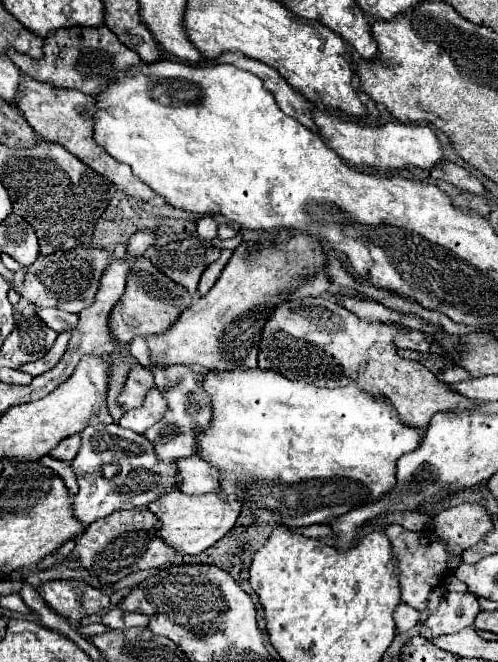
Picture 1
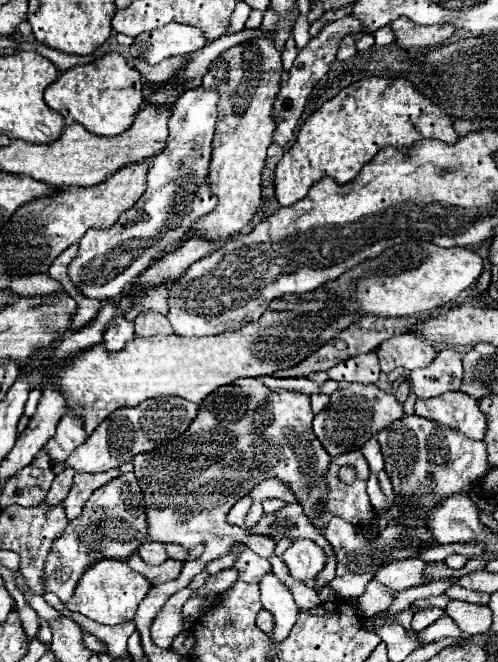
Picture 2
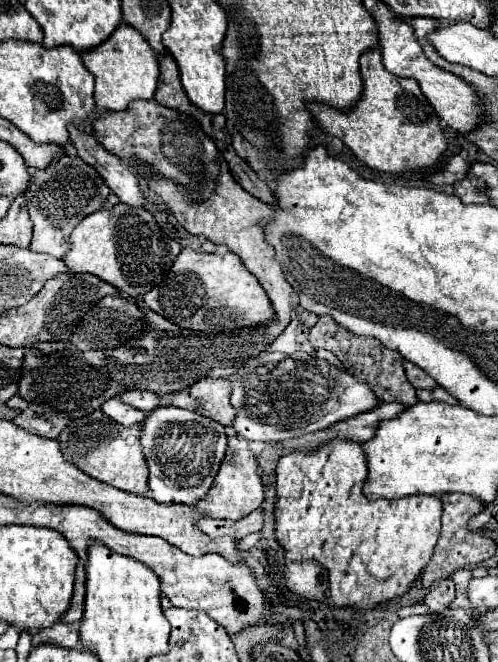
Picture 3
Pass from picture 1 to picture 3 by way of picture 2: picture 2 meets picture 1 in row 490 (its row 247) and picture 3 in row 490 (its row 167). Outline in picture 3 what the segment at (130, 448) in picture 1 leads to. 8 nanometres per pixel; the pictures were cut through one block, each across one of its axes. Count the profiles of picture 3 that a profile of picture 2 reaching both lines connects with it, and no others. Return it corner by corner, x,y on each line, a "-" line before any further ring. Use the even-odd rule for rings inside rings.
158,408
144,420
140,440
150,468
150,496
156,502
196,504
208,494
226,452
224,426
190,410

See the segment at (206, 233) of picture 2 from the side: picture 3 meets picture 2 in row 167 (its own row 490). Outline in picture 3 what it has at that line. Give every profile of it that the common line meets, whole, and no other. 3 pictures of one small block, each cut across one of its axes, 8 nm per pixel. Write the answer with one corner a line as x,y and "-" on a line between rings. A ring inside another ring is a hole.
238,434
228,436
226,456
224,456
224,462
220,464
214,484
196,506
200,510
204,510
204,514
210,518
240,520
240,518
248,516
250,512
254,512
256,508
260,508
262,502
264,502
264,488
262,488
262,480
258,476
258,460
252,454
252,450
248,448
248,440
240,438

